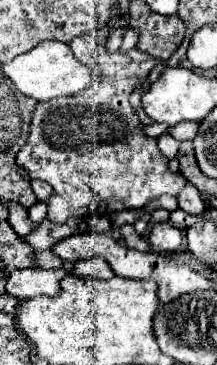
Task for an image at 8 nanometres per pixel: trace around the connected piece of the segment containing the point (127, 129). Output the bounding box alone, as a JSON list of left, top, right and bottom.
[16,27,186,223]

